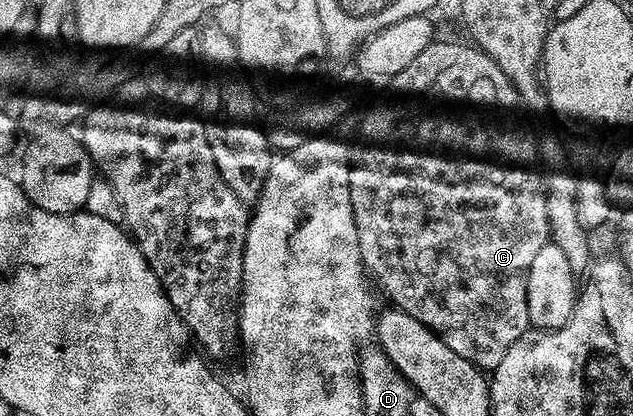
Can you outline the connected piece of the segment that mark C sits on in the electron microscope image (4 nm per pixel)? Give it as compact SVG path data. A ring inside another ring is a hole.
M433 43L421 50L421 54L417 54L417 58L413 58L409 66L405 66L405 70L390 77L391 93L387 100L381 101L376 108L369 109L363 120L363 145L357 148L357 159L351 166L349 194L357 222L363 267L383 287L384 294L395 303L392 305L433 330L433 334L437 334L437 338L441 338L441 342L445 342L445 346L449 346L453 354L461 354L461 358L473 362L473 366L478 368L494 370L501 358L505 358L509 346L513 346L513 342L517 342L517 338L521 338L532 327L527 301L529 266L533 266L533 258L541 251L541 246L549 243L551 227L545 180L541 172L539 176L535 169L537 136L535 140L530 126L523 121L525 112L519 94L492 56L478 46L467 44Z

